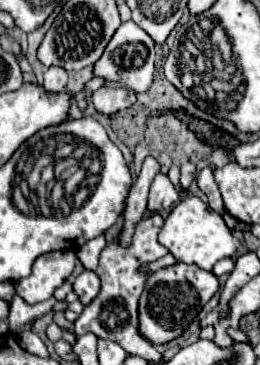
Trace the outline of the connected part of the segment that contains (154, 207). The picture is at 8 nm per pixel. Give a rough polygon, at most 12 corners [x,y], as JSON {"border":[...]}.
{"border":[[166,174],[150,186],[148,210],[162,212],[178,202],[178,192]]}

